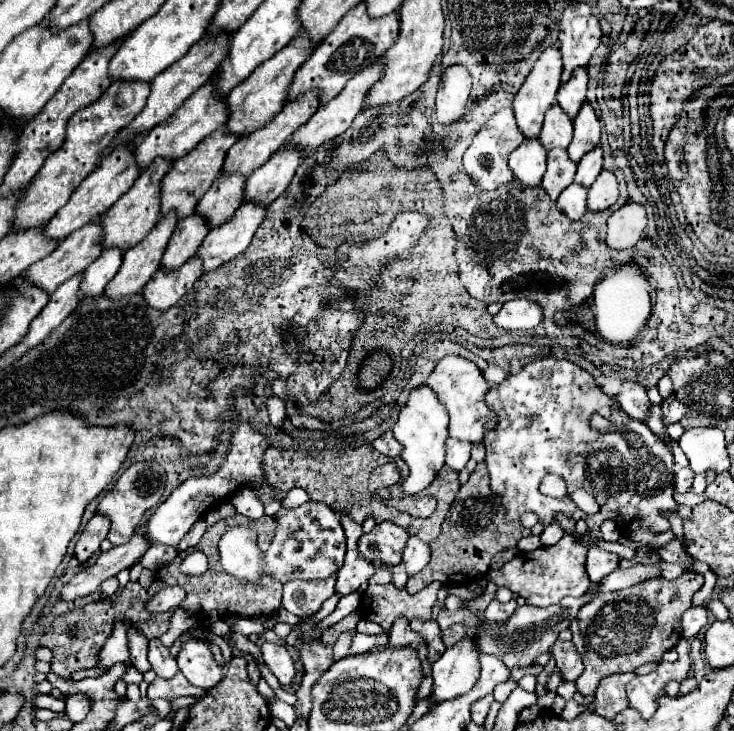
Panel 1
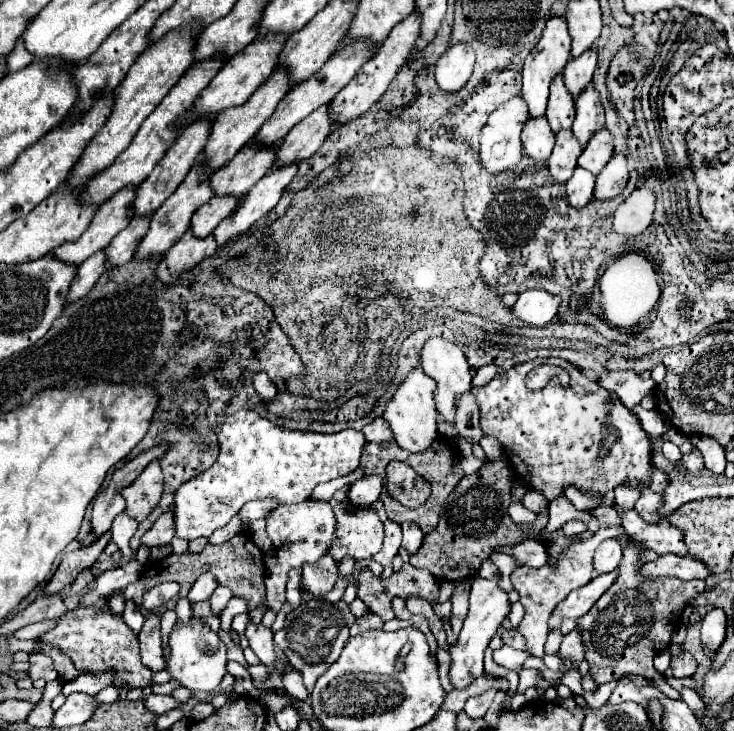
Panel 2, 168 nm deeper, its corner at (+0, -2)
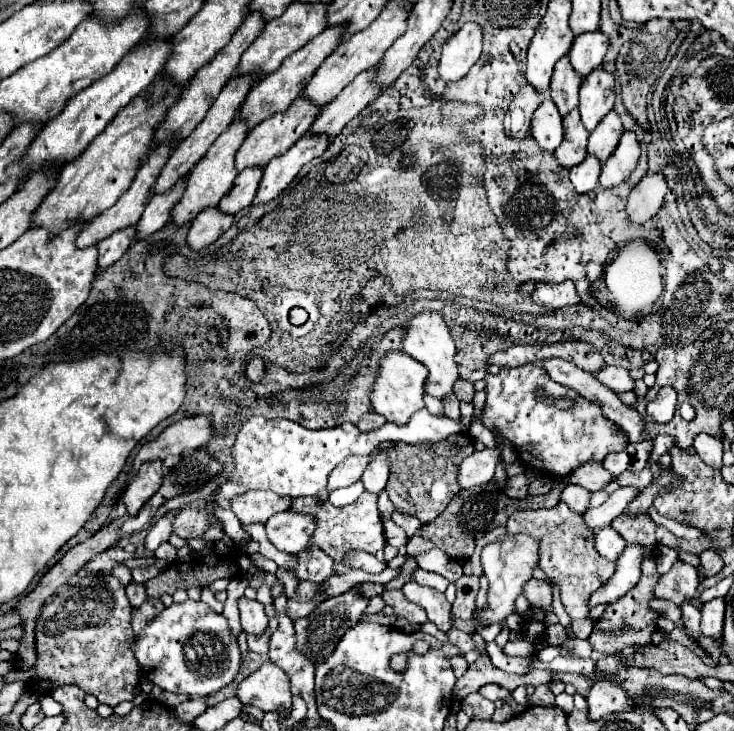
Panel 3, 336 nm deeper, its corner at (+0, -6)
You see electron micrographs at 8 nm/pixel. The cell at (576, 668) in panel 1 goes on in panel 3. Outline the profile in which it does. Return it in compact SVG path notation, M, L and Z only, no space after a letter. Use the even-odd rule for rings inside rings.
M558 503L552 509L536 509L536 511L514 511L506 525L508 533L530 533L532 537L540 539L540 569L560 587L562 603L572 619L572 633L576 639L586 639L592 629L594 621L590 619L588 597L604 585L616 571L612 561L604 561L600 553L594 549L594 531L584 525L582 513L570 511L566 503Z

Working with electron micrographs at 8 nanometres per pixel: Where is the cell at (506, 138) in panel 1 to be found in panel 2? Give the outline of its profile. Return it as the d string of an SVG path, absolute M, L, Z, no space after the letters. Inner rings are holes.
M512 97L510 101L502 103L494 113L490 113L488 123L484 125L484 129L480 131L480 165L490 173L490 175L498 175L504 173L506 169L514 167L516 163L520 163L522 159L522 151L520 151L520 133L524 123L528 121L528 107L522 101L522 97Z

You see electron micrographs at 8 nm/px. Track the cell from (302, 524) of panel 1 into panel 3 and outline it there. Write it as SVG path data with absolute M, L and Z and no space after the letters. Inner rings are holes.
M280 511L272 515L266 523L268 539L276 549L284 553L300 553L308 545L314 529L316 529L314 517L292 511Z

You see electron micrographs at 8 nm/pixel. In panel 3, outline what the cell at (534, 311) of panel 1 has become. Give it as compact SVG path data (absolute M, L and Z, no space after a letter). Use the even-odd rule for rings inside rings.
M564 281L564 283L556 283L556 285L538 283L534 293L532 293L532 299L534 299L534 303L544 305L552 311L560 309L560 307L566 307L566 305L580 303L580 297L578 297L572 281Z

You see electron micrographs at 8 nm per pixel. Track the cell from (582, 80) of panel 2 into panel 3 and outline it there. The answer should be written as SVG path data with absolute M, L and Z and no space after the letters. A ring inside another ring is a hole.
M598 29L596 33L582 33L574 39L570 49L570 61L574 69L586 77L592 69L598 69L602 65L602 59L608 49L608 37Z

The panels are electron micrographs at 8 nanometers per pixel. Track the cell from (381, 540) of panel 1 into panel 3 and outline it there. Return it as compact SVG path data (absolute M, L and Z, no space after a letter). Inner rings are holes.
M364 491L354 503L350 503L346 507L334 507L330 501L318 501L318 497L304 497L304 499L296 497L296 499L292 499L292 511L316 517L316 533L312 533L312 543L318 545L320 549L324 549L334 559L334 563L338 563L344 559L344 555L348 551L362 549L362 551L374 555L376 551L380 551L386 545L376 499L378 499L376 493Z

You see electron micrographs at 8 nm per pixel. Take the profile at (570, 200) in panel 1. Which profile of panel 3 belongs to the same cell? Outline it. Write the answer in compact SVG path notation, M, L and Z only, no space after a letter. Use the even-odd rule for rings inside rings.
M588 155L580 165L570 169L570 181L578 193L586 193L598 185L602 163L598 157Z

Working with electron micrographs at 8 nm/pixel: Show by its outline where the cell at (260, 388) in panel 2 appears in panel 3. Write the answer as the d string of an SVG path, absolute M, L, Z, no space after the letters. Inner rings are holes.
M252 355L246 365L246 377L250 381L262 381L264 377L264 361L258 355Z

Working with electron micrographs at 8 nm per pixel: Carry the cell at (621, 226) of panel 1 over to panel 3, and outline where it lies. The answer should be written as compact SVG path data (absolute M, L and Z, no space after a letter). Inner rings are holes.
M646 173L640 183L632 189L626 213L632 223L642 225L650 221L664 203L666 195L666 177L664 173Z

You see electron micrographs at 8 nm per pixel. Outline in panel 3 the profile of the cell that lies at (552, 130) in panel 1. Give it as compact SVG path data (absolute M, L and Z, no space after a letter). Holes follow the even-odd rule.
M564 55L556 67L550 81L552 99L562 115L570 113L574 107L578 107L578 89L580 89L582 77L572 69L572 63L568 61L568 55Z

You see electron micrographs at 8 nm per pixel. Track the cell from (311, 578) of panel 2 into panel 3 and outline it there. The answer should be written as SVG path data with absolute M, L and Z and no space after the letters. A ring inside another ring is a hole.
M310 543L308 549L304 549L304 553L298 555L298 567L294 571L294 577L298 581L322 583L332 575L332 565L334 561L324 551L316 549L316 545Z

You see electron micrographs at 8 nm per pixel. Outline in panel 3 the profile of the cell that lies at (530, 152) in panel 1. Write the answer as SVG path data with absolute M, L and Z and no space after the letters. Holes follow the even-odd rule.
M544 97L544 101L540 103L532 117L532 137L546 151L554 151L562 143L564 137L562 117L550 97Z

